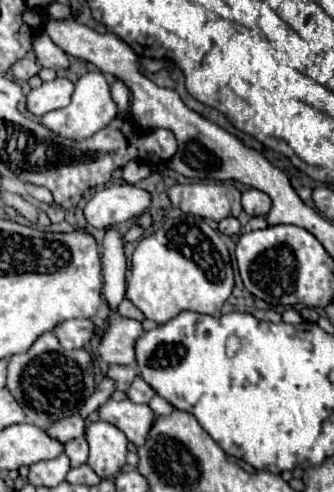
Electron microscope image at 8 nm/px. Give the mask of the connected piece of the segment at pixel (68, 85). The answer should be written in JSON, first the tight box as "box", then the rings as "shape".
{"box":[28,76,74,118],"shape":[[[58,76],[50,82],[44,82],[40,88],[30,90],[28,110],[40,118],[50,110],[58,110],[58,108],[68,106],[72,92],[74,92],[74,82],[64,76]]]}

